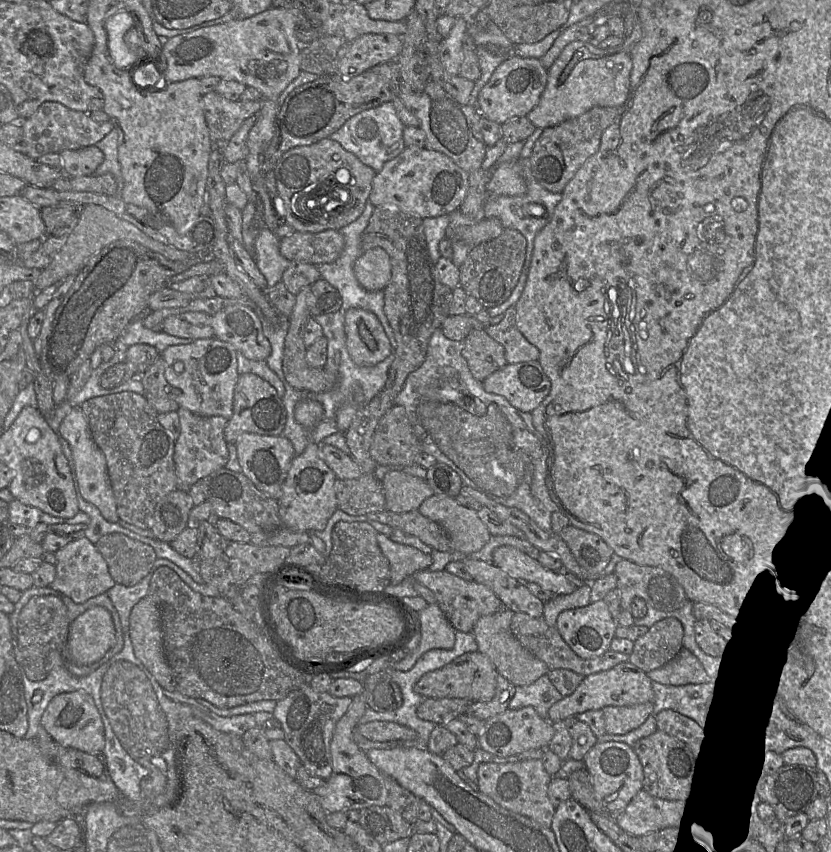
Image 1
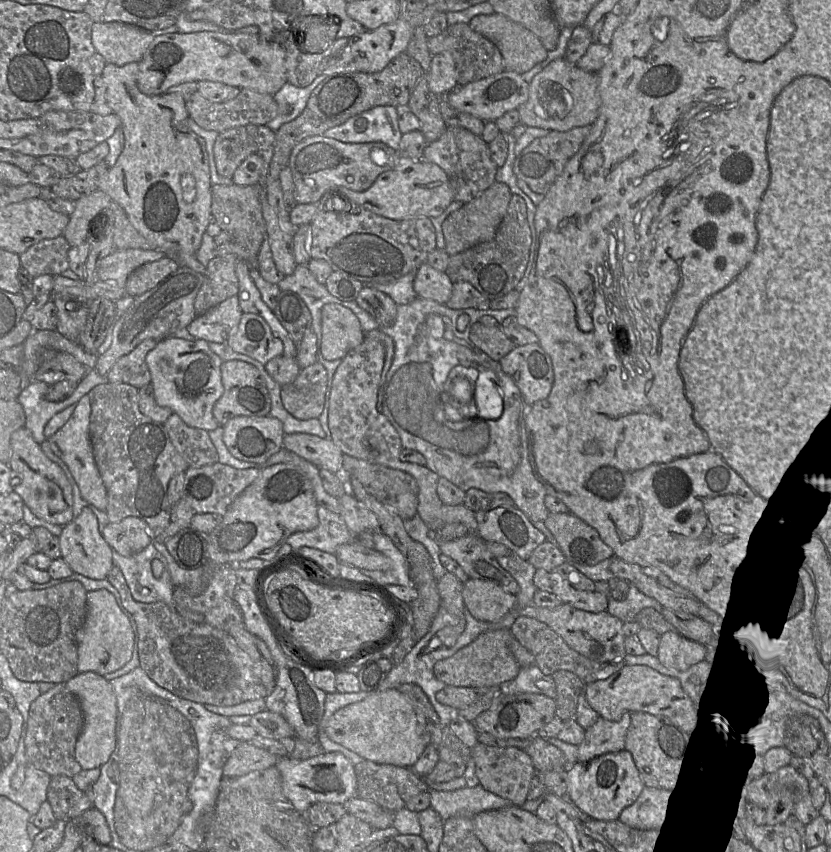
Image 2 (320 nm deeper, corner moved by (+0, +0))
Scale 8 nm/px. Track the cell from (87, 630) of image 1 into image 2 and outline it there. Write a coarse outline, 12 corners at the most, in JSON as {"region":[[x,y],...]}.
{"region":[[87,592],[76,632],[78,673],[112,673],[134,633],[114,595]]}

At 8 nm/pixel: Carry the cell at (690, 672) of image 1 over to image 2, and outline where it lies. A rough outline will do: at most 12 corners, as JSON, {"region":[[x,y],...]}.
{"region":[[678,631],[660,636],[658,659],[686,670],[704,655],[704,644]]}

